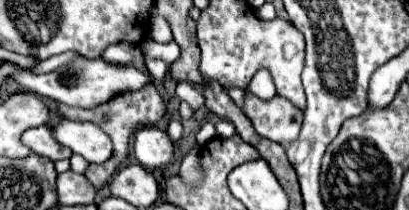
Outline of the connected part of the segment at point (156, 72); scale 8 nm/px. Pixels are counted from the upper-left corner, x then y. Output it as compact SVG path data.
M149 61L147 69L153 75L153 81L163 81L163 77L167 73L167 63L163 63L163 61Z

